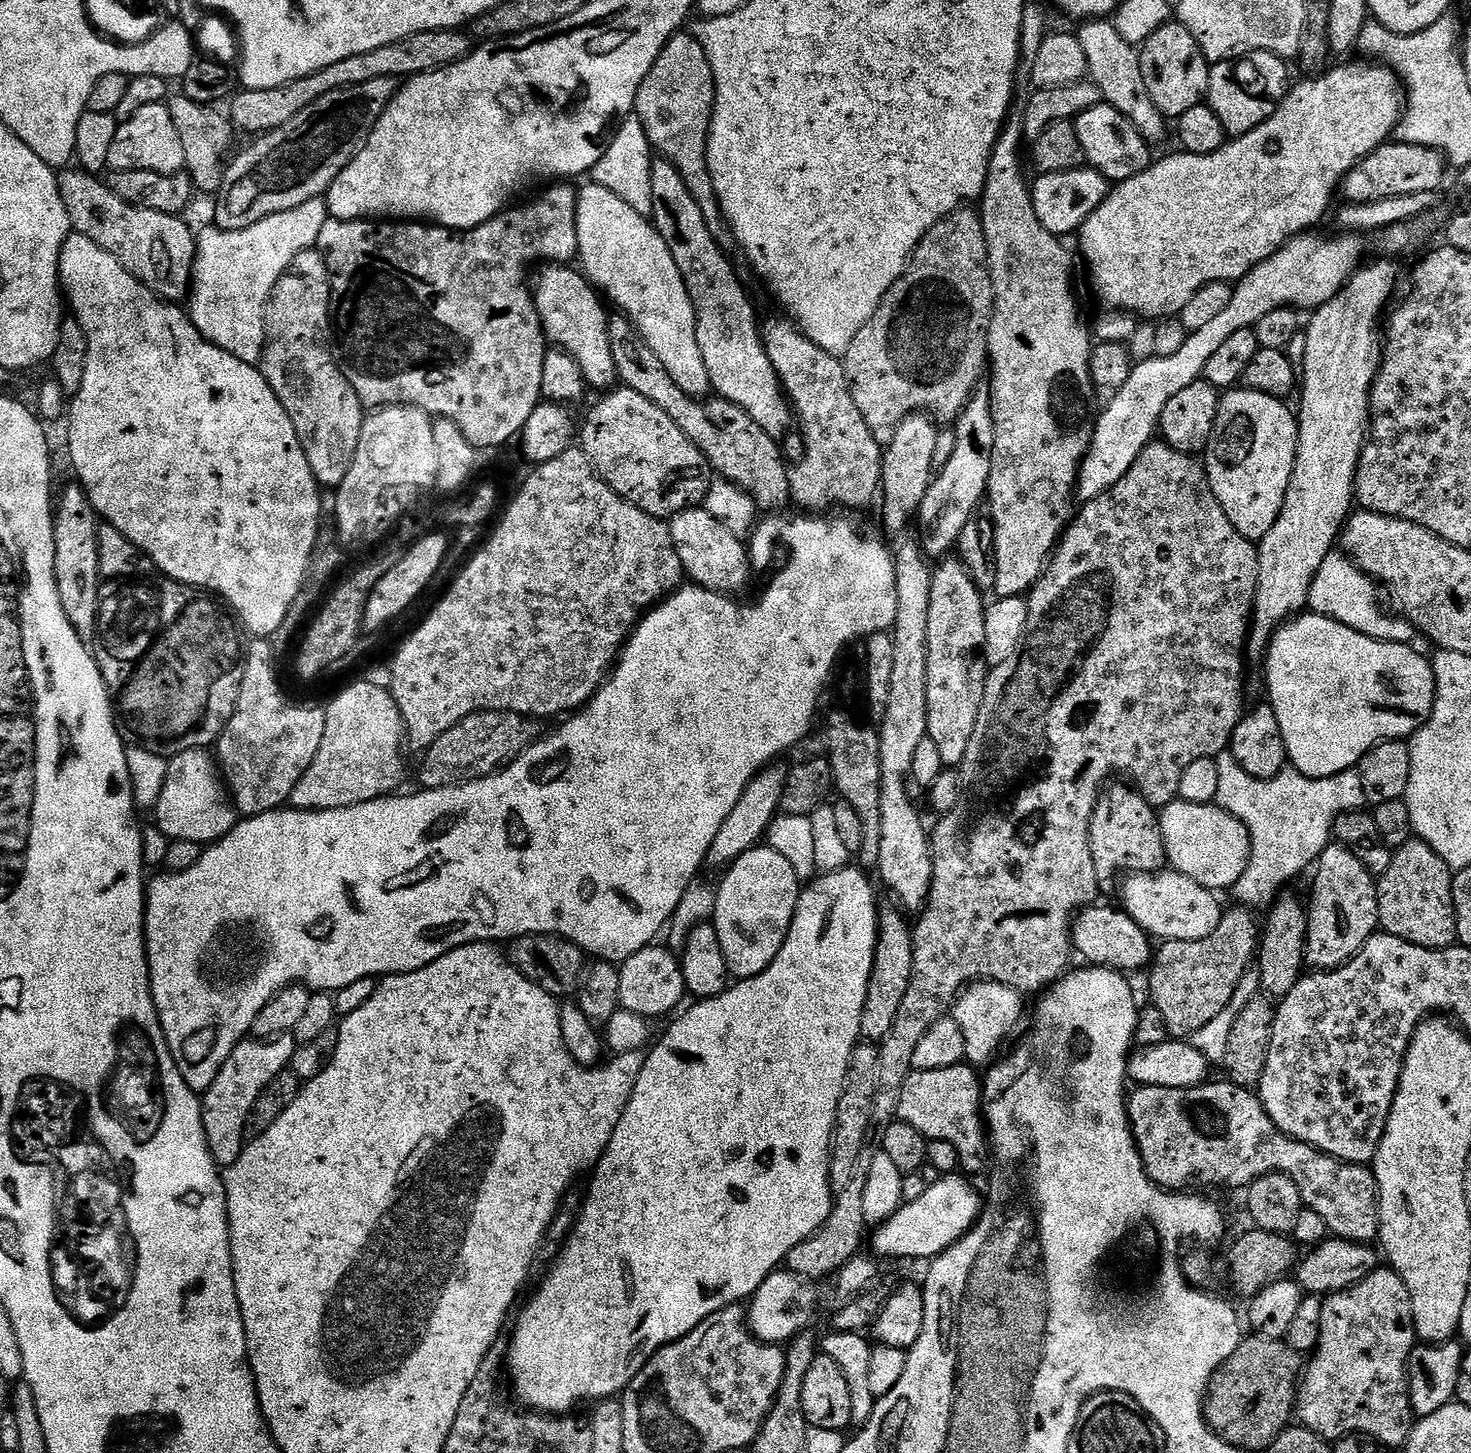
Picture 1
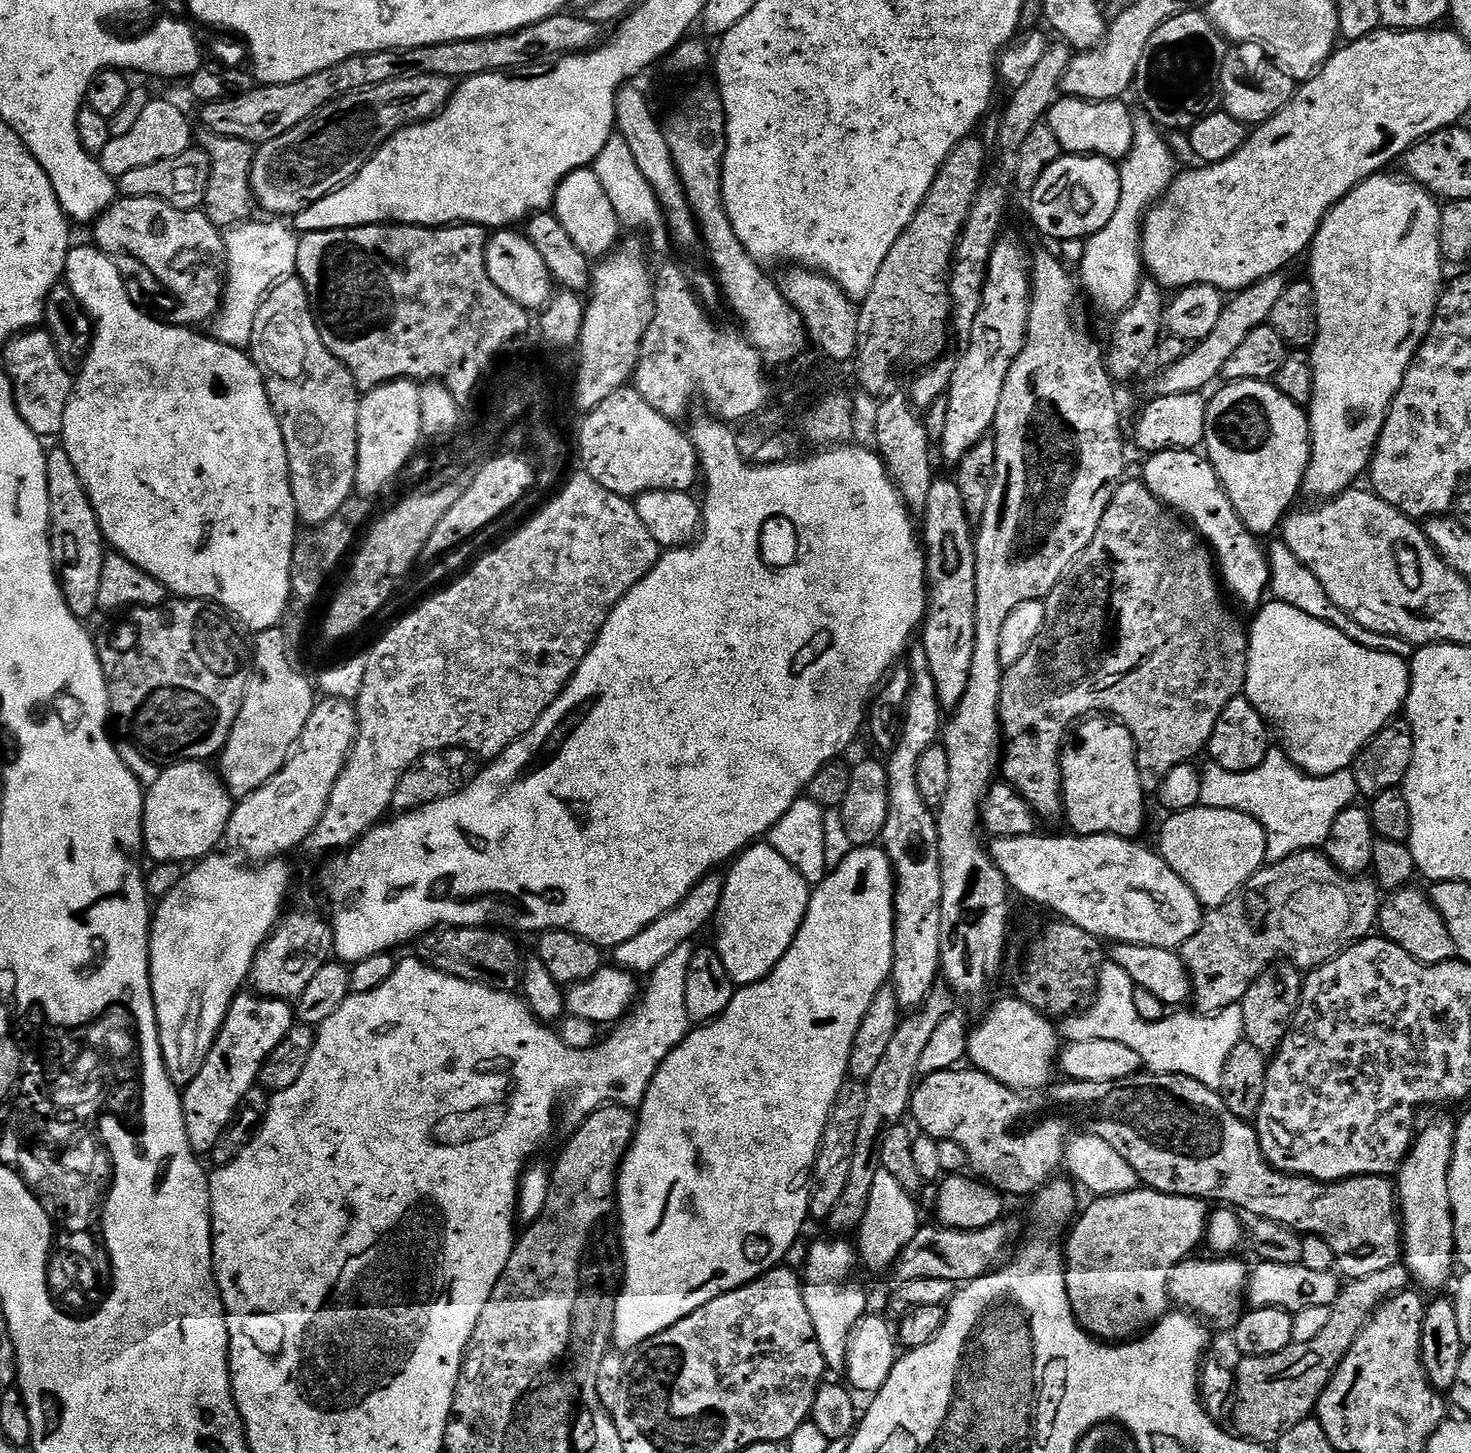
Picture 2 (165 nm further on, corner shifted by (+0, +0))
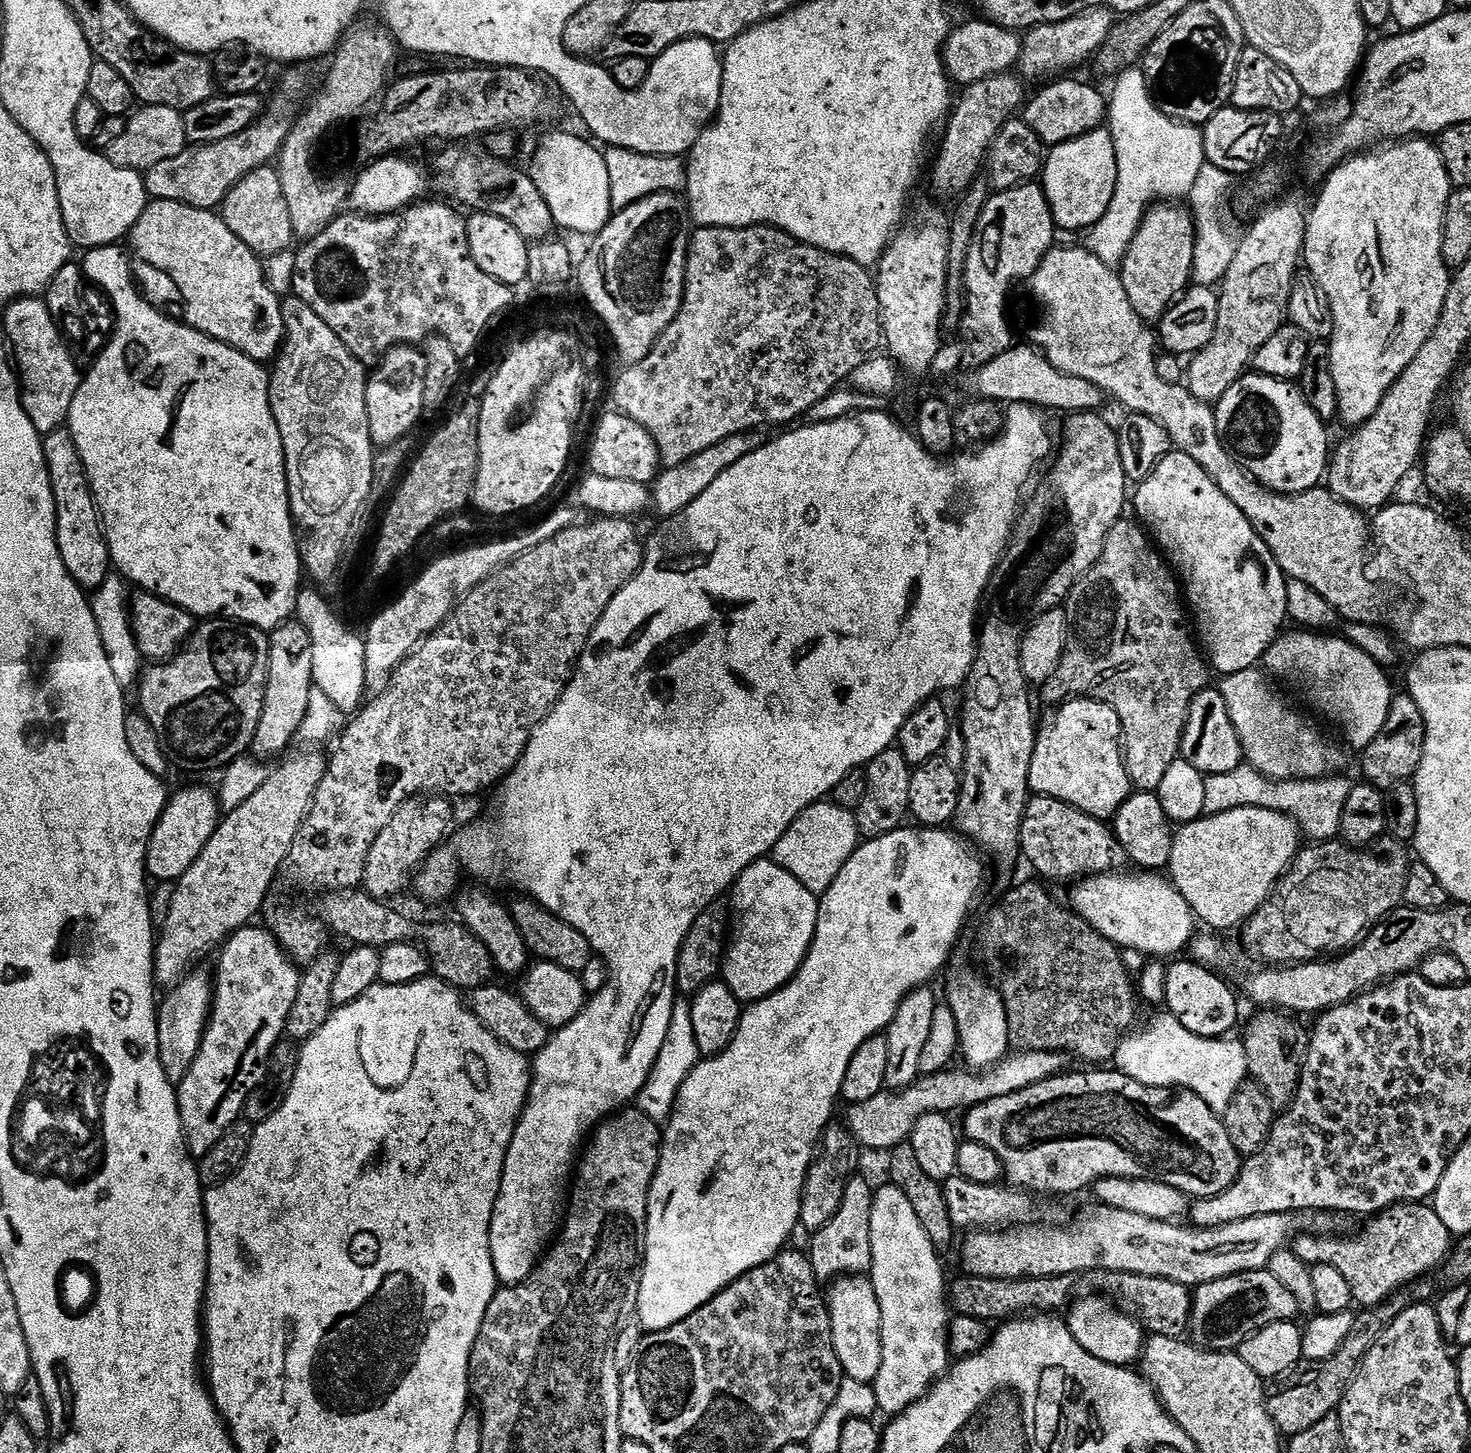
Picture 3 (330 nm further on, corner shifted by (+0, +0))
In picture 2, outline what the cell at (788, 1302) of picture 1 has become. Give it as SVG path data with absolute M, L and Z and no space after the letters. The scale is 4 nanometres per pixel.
M1009 1222L991 1224L982 1230L963 1232L957 1228L922 1226L914 1238L905 1246L900 1259L894 1265L897 1281L917 1280L918 1278L942 1278L953 1282L976 1280L1005 1263L1008 1251L1016 1240L1016 1228Z

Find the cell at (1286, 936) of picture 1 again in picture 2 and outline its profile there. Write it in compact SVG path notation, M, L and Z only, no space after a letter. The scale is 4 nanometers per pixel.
M1277 962L1263 972L1250 986L1240 1001L1244 1015L1244 1040L1258 1046L1265 1054L1275 1054L1284 1044L1286 1034L1292 1029L1292 1019L1300 1009L1305 973L1291 962Z

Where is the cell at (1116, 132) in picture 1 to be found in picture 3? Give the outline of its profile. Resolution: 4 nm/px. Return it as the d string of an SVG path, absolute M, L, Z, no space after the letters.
M1056 78L1045 83L1036 97L1029 99L1022 109L1022 118L1038 134L1045 146L1065 144L1074 138L1101 127L1106 120L1106 96L1096 88L1072 78Z

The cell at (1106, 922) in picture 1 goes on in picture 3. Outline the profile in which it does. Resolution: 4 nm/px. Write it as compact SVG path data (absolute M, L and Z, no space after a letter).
M1191 958L1177 959L1177 964L1169 963L1166 974L1166 998L1164 1004L1167 1011L1178 1023L1186 1026L1190 1034L1198 1034L1202 1038L1224 1038L1236 1024L1240 1012L1236 1009L1236 996L1232 988L1211 968L1203 968Z

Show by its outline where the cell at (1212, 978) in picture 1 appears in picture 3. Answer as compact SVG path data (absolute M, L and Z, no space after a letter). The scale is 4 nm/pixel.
M1380 838L1371 845L1370 850L1365 850L1360 846L1352 847L1343 842L1316 842L1308 847L1305 847L1303 850L1296 853L1296 858L1292 861L1290 871L1281 876L1280 881L1276 884L1275 888L1273 888L1268 901L1242 925L1245 950L1248 951L1250 955L1257 956L1258 959L1264 960L1260 962L1263 962L1265 965L1291 966L1294 964L1305 964L1308 960L1318 960L1327 957L1329 954L1343 953L1345 950L1353 947L1365 933L1375 928L1388 913L1394 912L1397 908L1401 907L1404 891L1406 890L1406 874L1408 873L1408 866L1410 863L1408 852L1404 849L1407 847L1405 847L1401 841L1393 840L1391 838Z

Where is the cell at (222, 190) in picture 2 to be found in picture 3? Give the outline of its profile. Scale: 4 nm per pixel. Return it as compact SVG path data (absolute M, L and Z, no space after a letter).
M265 166L254 170L246 178L242 178L242 182L235 184L223 202L222 215L232 233L242 238L242 242L246 242L246 246L250 246L250 250L254 250L261 258L289 251L293 247L291 244L292 240L294 241L294 233L290 222L290 206L286 206L286 194L282 194L282 178L275 167Z

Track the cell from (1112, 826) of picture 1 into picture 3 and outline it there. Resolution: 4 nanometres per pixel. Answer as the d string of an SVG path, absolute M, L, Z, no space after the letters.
M1069 698L1057 708L1056 720L1036 733L1029 789L1037 796L1053 796L1094 818L1111 821L1134 791L1124 765L1118 714L1109 704L1087 698Z

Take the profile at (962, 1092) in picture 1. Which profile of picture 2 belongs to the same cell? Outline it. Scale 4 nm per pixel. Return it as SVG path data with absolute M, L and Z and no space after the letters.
M964 1067L927 1073L912 1090L910 1116L916 1119L915 1127L920 1127L923 1135L931 1136L936 1141L958 1142L958 1146L966 1150L971 1171L1001 1194L1031 1197L1059 1173L1056 1171L1061 1171L1070 1131L1060 1112L1069 1108L1080 1115L1085 1133L1105 1139L1126 1158L1139 1179L1156 1192L1199 1196L1205 1202L1220 1200L1216 1202L1236 1210L1245 1208L1250 1215L1261 1216L1264 1222L1279 1224L1281 1229L1322 1238L1330 1242L1330 1250L1334 1250L1338 1258L1339 1271L1354 1280L1366 1278L1366 1274L1378 1274L1378 1270L1386 1270L1386 1266L1401 1263L1402 1217L1398 1207L1398 1188L1389 1177L1352 1176L1348 1180L1325 1182L1312 1180L1309 1176L1289 1176L1286 1172L1279 1172L1265 1160L1255 1127L1235 1116L1217 1089L1207 1088L1194 1078L1137 1074L1129 1080L1114 1082L1077 1080L1063 1082L1058 1088L1049 1087L1046 1094L1028 1095L1008 1089L985 1073Z

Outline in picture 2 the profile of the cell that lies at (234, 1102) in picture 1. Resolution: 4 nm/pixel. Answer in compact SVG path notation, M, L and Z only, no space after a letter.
M241 991L236 997L233 1006L228 1011L228 1020L224 1023L224 1029L220 1031L220 1037L216 1040L215 1046L210 1050L208 1061L200 1069L199 1075L193 1077L189 1084L192 1084L182 1092L184 1102L184 1116L188 1119L188 1137L197 1153L215 1153L225 1138L226 1133L233 1127L232 1119L240 1108L240 1103L248 1096L248 1091L261 1079L264 1065L271 1060L272 1055L293 1028L298 1024L298 1012L287 1000L272 1000L268 996L253 994L251 991Z

